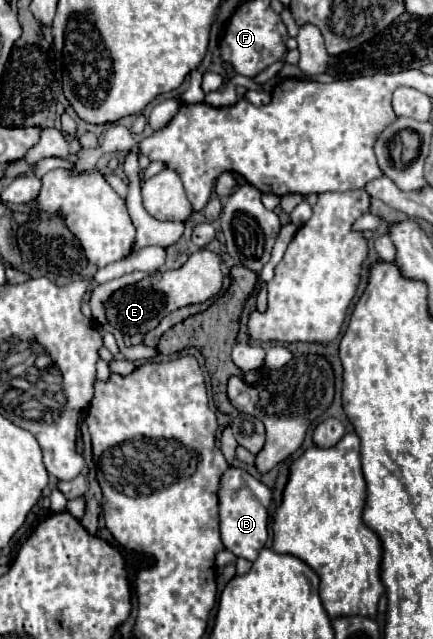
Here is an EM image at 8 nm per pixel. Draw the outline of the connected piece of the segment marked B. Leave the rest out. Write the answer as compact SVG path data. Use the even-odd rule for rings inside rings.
M229 467L221 479L219 491L219 517L221 517L221 541L223 545L235 553L237 557L255 561L259 551L265 547L267 541L267 519L269 519L269 505L271 505L271 491L265 487L257 477L251 473Z

